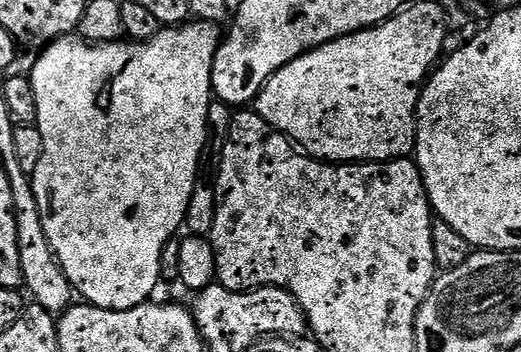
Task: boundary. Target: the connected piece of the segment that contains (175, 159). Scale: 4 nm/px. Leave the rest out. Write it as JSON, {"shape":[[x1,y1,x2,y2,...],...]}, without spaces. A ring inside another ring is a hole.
{"shape":[[195,19,189,20,187,23,178,25,169,25,161,28,159,33,146,39,145,41,133,41,131,39,121,39,119,41,107,41,101,45,96,45,92,41,85,41,79,35,69,35,67,37,57,37,55,41,48,42,39,50,40,58,32,65,30,76,32,86,34,87,34,103,38,103,38,115,36,116,36,128,39,129,42,135,42,159,38,159,38,167,30,175,32,178,32,190,34,191,34,199,38,203,38,211,42,219,42,227,46,231,46,239,50,239,50,247,54,251,54,255,58,259,58,263,62,267,62,271,66,275,66,279,72,284,73,290,77,294,80,293,85,302,89,305,97,305,103,309,113,309,114,311,126,311,133,309,139,305,145,304,149,300,148,297,156,289,156,284,161,284,162,278,160,275,160,260,162,259,162,247,166,247,168,241,173,240,177,236,176,232,182,229,184,225,184,216,186,215,186,207,190,203,190,195,198,187,196,181,196,172,200,169,200,156,204,153,204,140,209,140,210,130,208,128,208,109,211,107,214,100,212,92,212,68,214,67,214,59,216,52,220,50,222,44,222,33,220,33,215,24,211,21,198,21]]}

